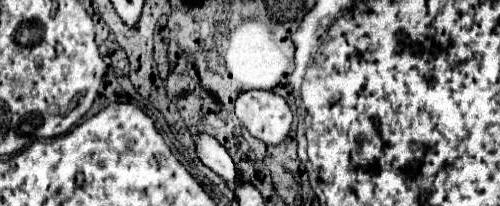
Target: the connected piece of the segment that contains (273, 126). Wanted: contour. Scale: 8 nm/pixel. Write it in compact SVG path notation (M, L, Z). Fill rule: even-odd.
M263 90L243 92L235 102L235 116L253 138L273 146L287 138L293 120L287 102L281 96Z

